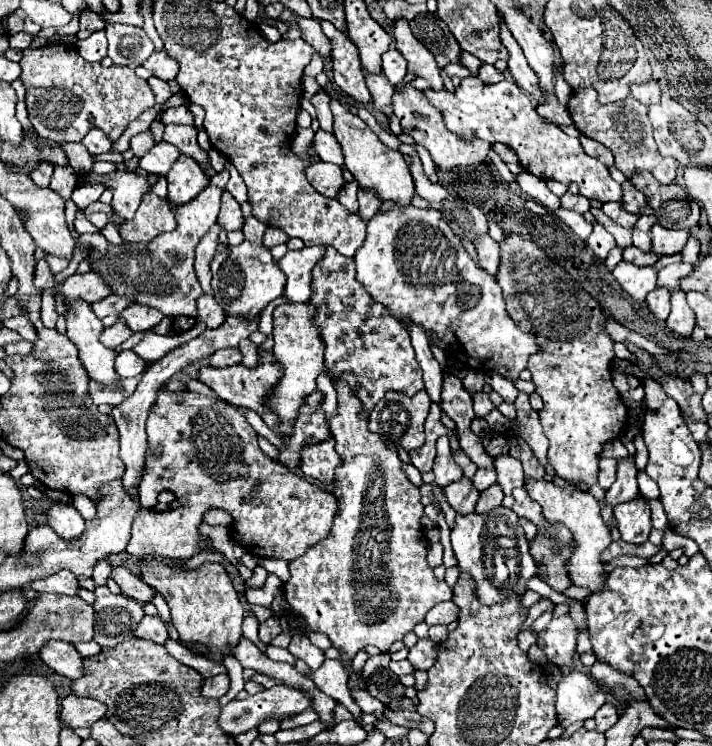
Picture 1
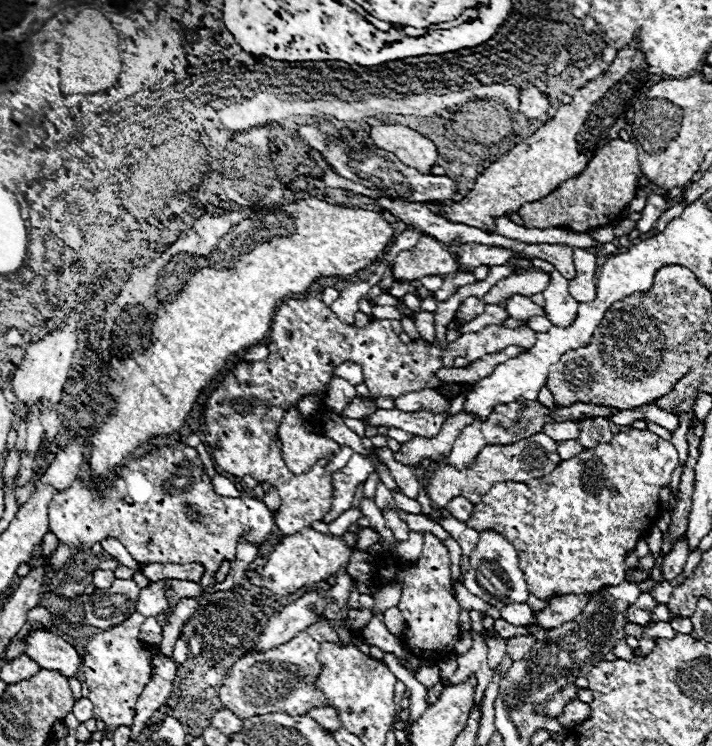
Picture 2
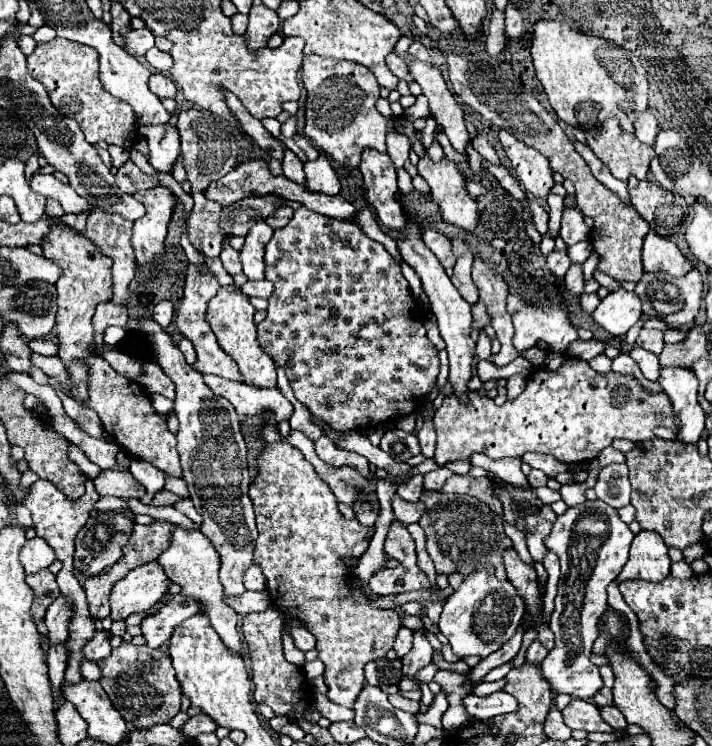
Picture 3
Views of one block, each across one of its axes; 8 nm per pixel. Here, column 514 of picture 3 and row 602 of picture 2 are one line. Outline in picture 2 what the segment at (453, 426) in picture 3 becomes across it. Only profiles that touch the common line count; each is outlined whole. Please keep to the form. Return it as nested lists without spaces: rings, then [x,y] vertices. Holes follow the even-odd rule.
[[[422,532],[422,534],[424,534],[424,550],[414,564],[404,564],[402,560],[394,560],[392,556],[380,554],[378,558],[374,558],[372,582],[378,582],[382,586],[394,582],[402,584],[402,596],[398,602],[398,608],[406,618],[406,632],[402,640],[408,646],[408,650],[412,650],[414,656],[426,660],[438,660],[450,654],[454,650],[454,644],[460,640],[462,634],[458,626],[460,606],[452,594],[448,548],[432,532]]]

